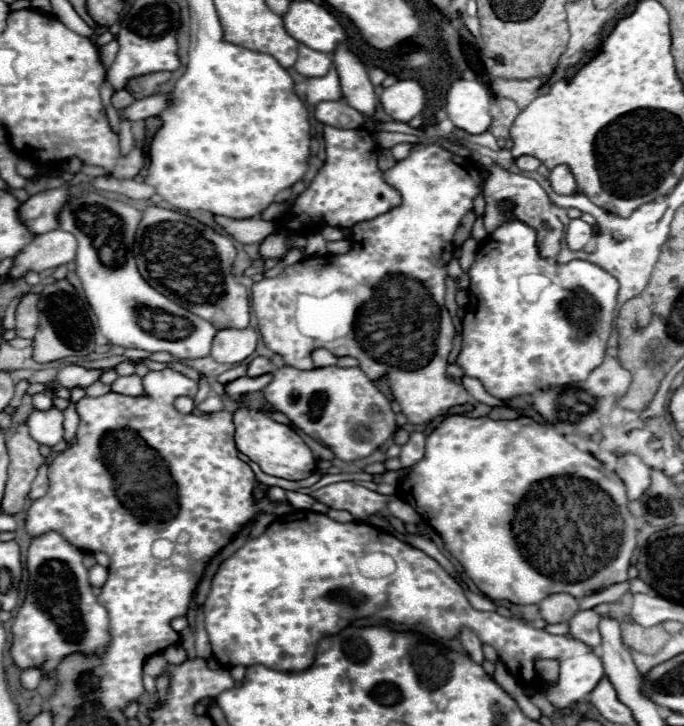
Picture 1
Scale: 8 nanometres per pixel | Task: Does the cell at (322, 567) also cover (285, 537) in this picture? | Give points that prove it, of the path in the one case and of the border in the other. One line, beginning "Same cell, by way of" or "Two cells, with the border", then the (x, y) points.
Same cell, by way of (319, 570), (304, 540)

